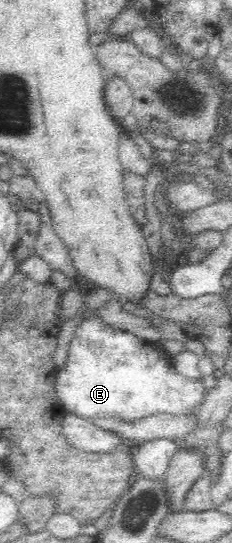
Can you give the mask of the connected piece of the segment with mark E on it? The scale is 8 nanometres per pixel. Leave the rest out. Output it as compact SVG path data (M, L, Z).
M97 317L85 319L72 338L66 365L57 371L55 379L56 398L60 399L64 413L78 417L124 417L140 419L152 413L184 413L190 407L197 407L204 399L201 381L192 381L180 377L178 373L170 375L170 370L158 361L154 350L141 338L124 330L116 329Z

